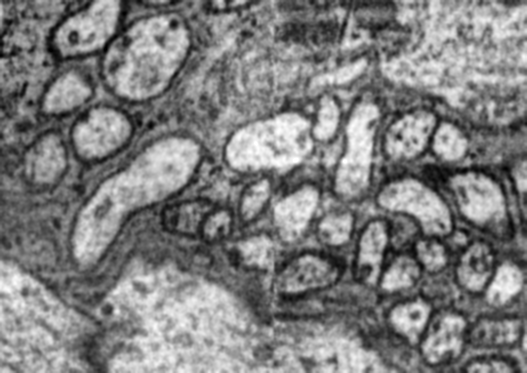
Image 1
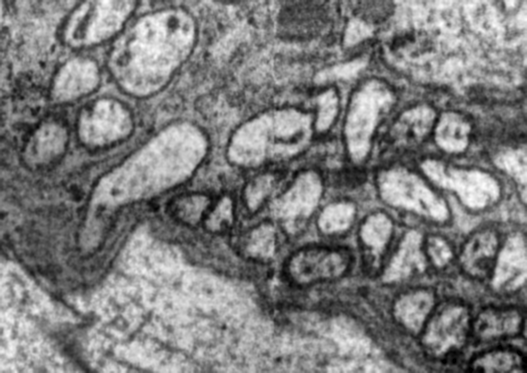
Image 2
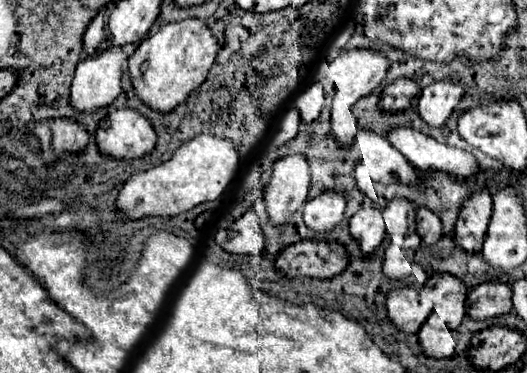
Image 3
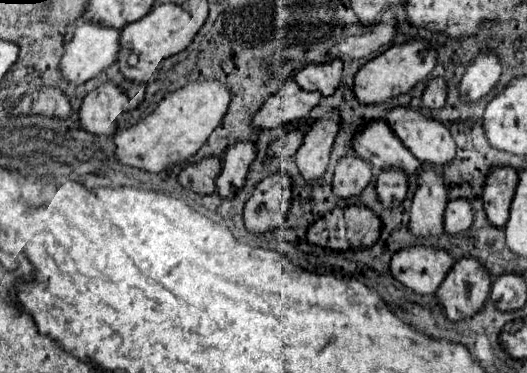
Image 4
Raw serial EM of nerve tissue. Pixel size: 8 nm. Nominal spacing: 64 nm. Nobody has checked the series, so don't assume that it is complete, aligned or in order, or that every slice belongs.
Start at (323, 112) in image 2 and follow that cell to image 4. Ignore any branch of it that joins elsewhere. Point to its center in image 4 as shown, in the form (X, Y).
(326, 78)

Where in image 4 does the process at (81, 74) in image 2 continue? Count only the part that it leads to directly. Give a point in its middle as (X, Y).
(94, 47)

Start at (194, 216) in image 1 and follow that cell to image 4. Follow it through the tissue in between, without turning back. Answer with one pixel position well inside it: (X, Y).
(201, 177)

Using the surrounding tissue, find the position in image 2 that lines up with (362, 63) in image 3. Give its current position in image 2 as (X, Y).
(383, 85)

